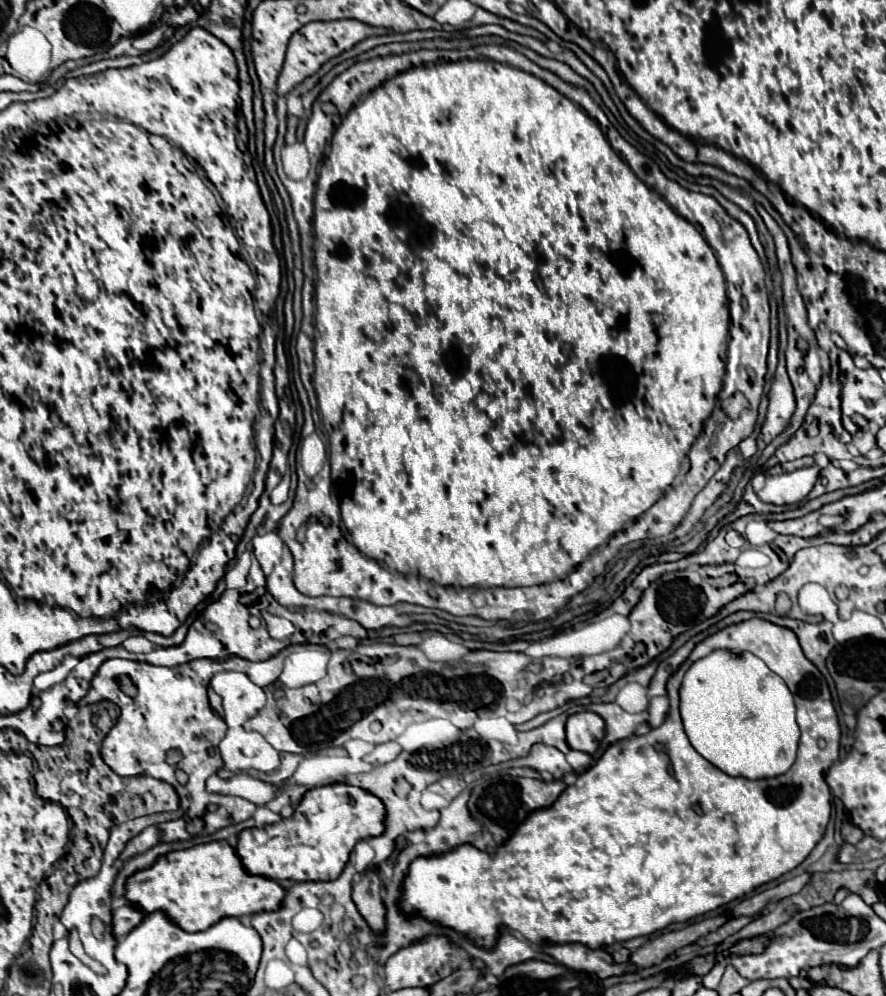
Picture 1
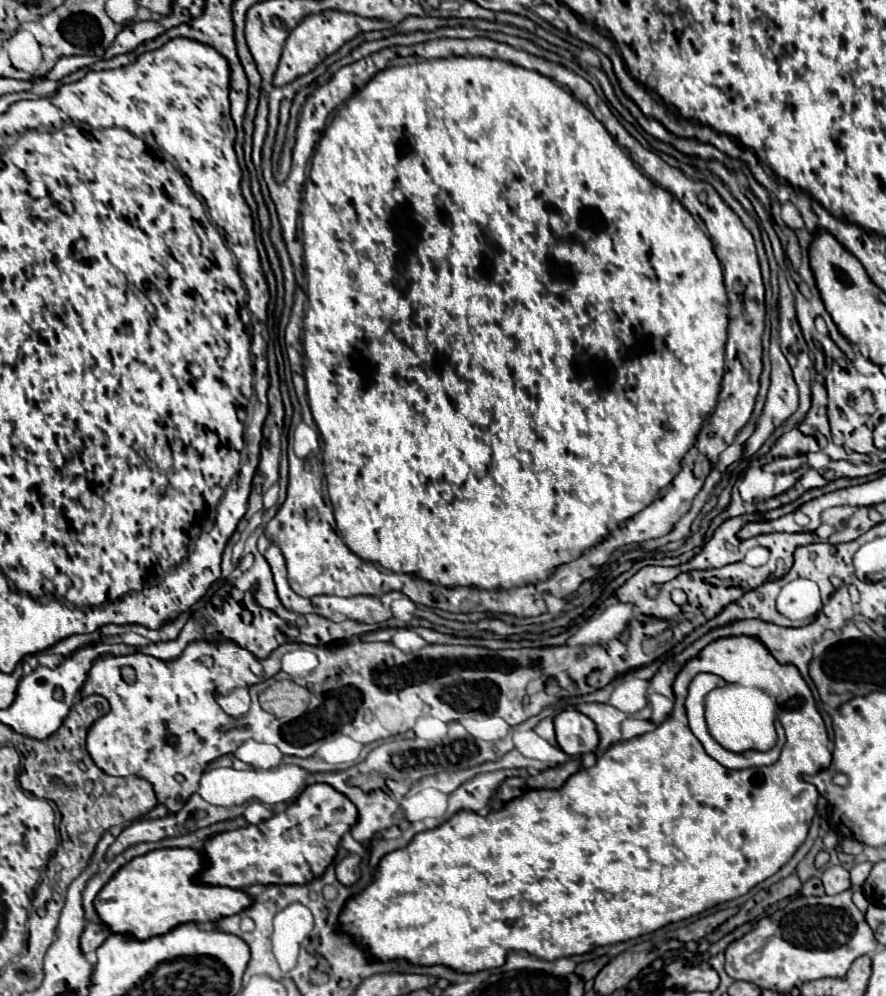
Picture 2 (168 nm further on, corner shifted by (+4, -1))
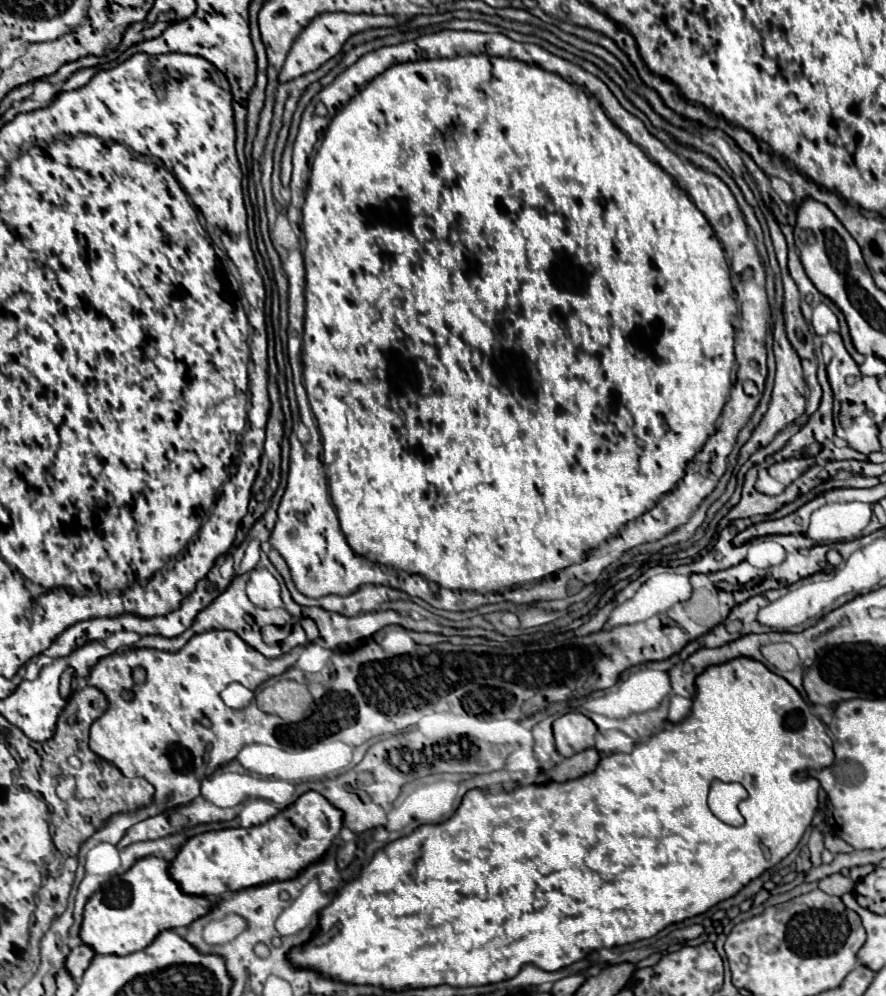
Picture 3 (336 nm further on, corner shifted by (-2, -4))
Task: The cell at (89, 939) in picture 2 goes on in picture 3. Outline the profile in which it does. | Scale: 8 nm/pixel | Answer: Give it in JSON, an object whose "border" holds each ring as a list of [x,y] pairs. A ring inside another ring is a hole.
{"border":[[[84,944],[72,948],[70,954],[66,956],[66,962],[64,962],[66,972],[68,972],[74,980],[80,980],[80,976],[82,976],[84,970],[88,968],[92,956],[94,956],[94,952],[92,952],[90,948],[84,948]]]}

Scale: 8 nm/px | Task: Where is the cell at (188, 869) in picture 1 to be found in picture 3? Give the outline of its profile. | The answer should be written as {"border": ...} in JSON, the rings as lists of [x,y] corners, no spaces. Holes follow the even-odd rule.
{"border":[[[156,856],[138,860],[128,872],[112,876],[98,892],[94,892],[86,906],[80,926],[82,944],[90,946],[94,954],[126,956],[144,950],[160,932],[188,926],[192,920],[204,916],[212,902],[200,896],[188,896],[168,876],[168,862]]]}

